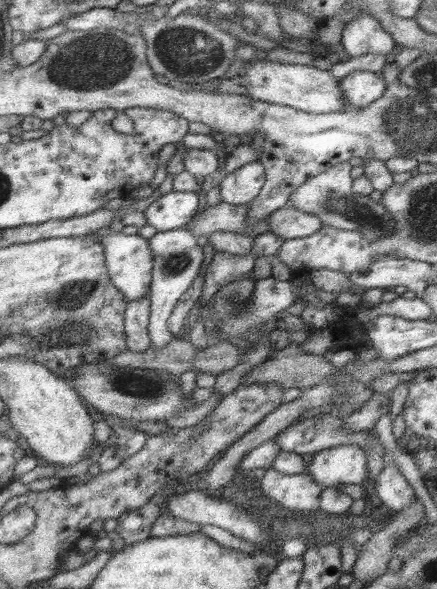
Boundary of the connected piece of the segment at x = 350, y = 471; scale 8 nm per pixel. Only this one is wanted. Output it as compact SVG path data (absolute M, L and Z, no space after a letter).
M352 444L321 449L305 464L305 471L321 487L338 483L361 484L367 470L364 452Z

